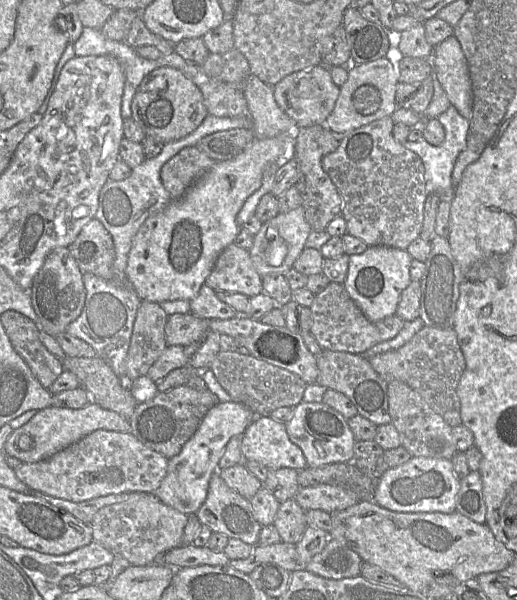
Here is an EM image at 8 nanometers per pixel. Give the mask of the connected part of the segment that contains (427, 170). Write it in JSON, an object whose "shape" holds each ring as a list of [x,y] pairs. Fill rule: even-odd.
{"shape":[[[431,72],[433,80],[433,96],[423,113],[424,119],[437,118],[442,124],[445,132],[445,138],[441,145],[433,146],[429,144],[422,136],[417,141],[399,142],[408,150],[416,153],[422,160],[424,166],[425,191],[428,194],[438,195],[441,200],[451,200],[455,187],[452,184],[452,171],[458,155],[463,151],[467,144],[469,133],[469,120],[465,119],[457,109],[450,103],[446,92],[437,79],[436,72]]]}

